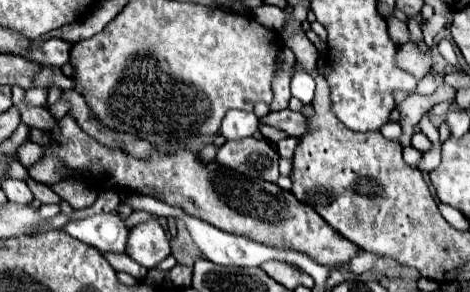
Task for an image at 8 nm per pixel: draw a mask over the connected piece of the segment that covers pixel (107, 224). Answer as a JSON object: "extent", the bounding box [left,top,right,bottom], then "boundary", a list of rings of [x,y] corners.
{"extent":[63,213,129,253],"boundary":[[[113,213],[93,215],[83,221],[69,221],[63,227],[63,231],[87,245],[97,247],[101,253],[105,251],[125,253],[129,233],[129,229],[123,225],[123,219]]]}

